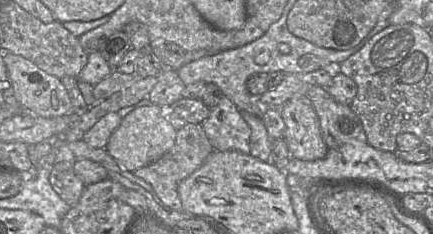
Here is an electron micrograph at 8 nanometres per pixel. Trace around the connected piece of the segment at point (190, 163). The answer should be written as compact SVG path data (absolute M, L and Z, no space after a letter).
M189 123L177 131L175 144L155 162L133 172L136 177L150 184L162 203L177 212L183 212L184 207L178 194L178 184L184 178L198 169L214 148L208 139L201 123Z

